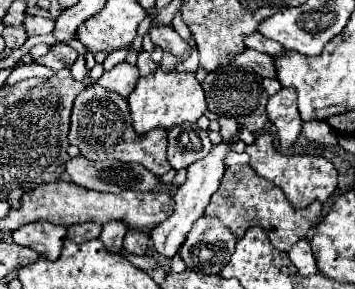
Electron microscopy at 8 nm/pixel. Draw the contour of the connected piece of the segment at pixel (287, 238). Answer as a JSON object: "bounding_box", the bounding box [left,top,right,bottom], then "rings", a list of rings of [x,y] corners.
{"bounding_box":[204,164,322,252],"rings":[[[248,164],[226,168],[220,188],[212,196],[208,208],[204,210],[204,216],[220,218],[220,222],[236,238],[242,238],[250,226],[262,226],[264,232],[268,234],[272,246],[282,252],[288,252],[296,242],[308,238],[308,234],[318,224],[320,214],[322,214],[322,206],[318,202],[314,202],[314,206],[308,206],[304,210],[294,210],[290,206],[290,202],[286,200],[284,192],[278,186],[272,186],[264,178],[260,178]]]}

